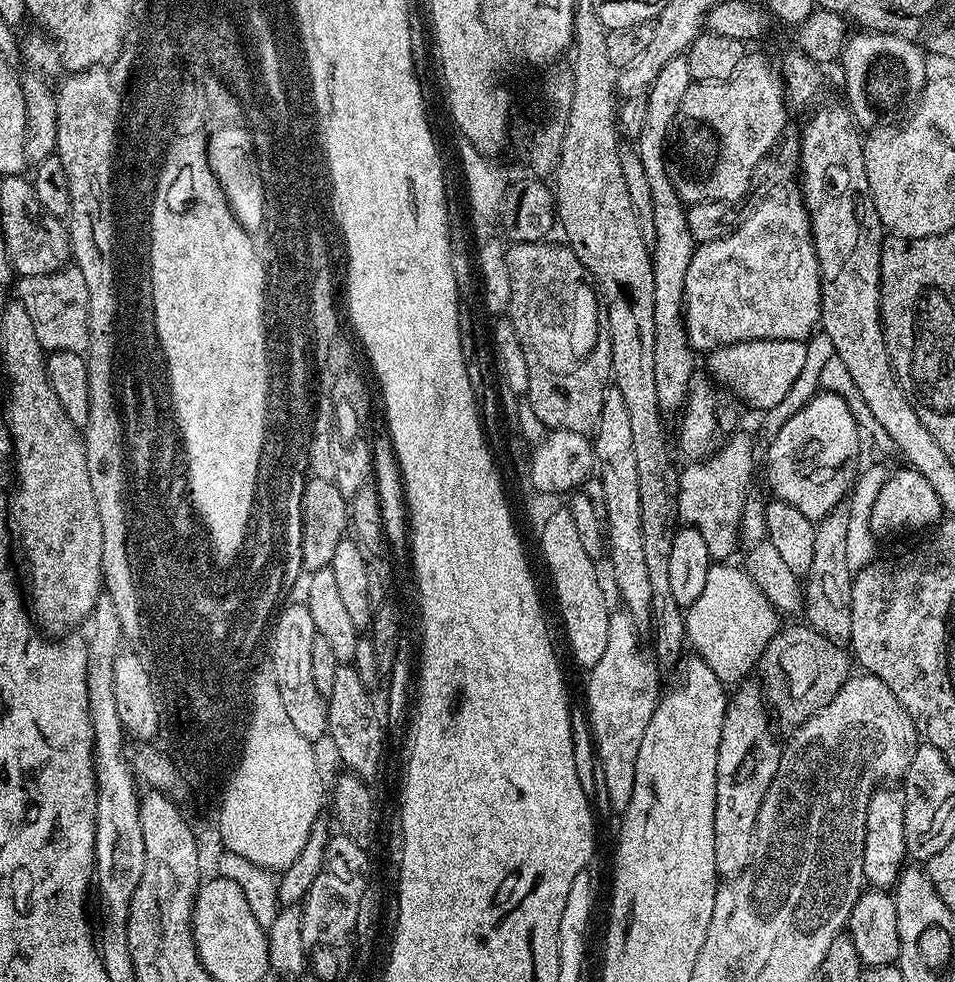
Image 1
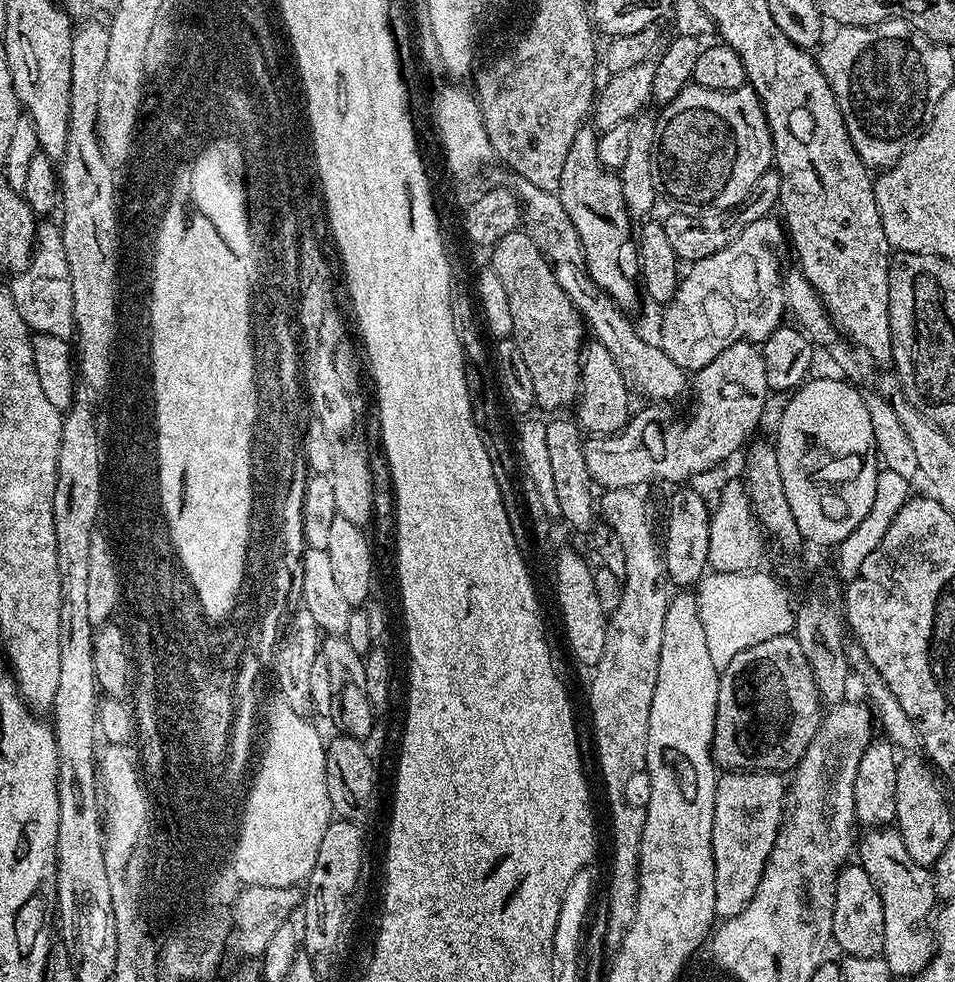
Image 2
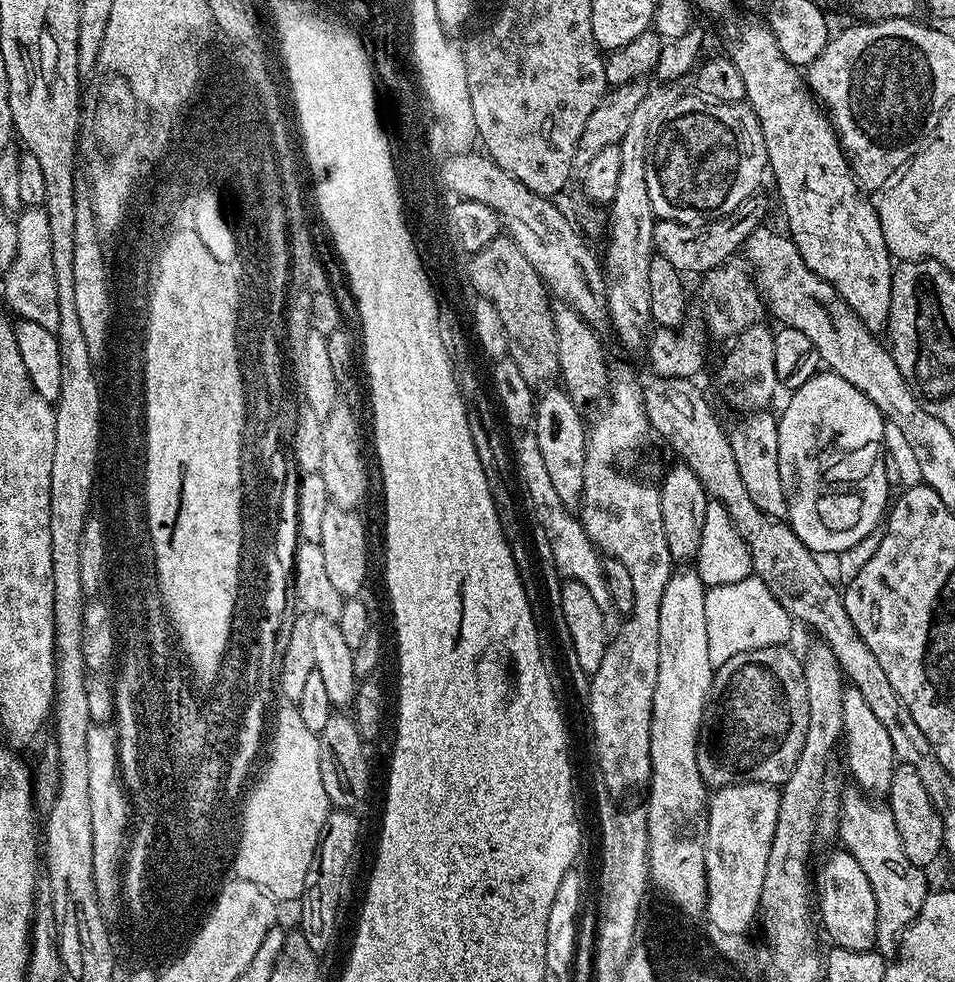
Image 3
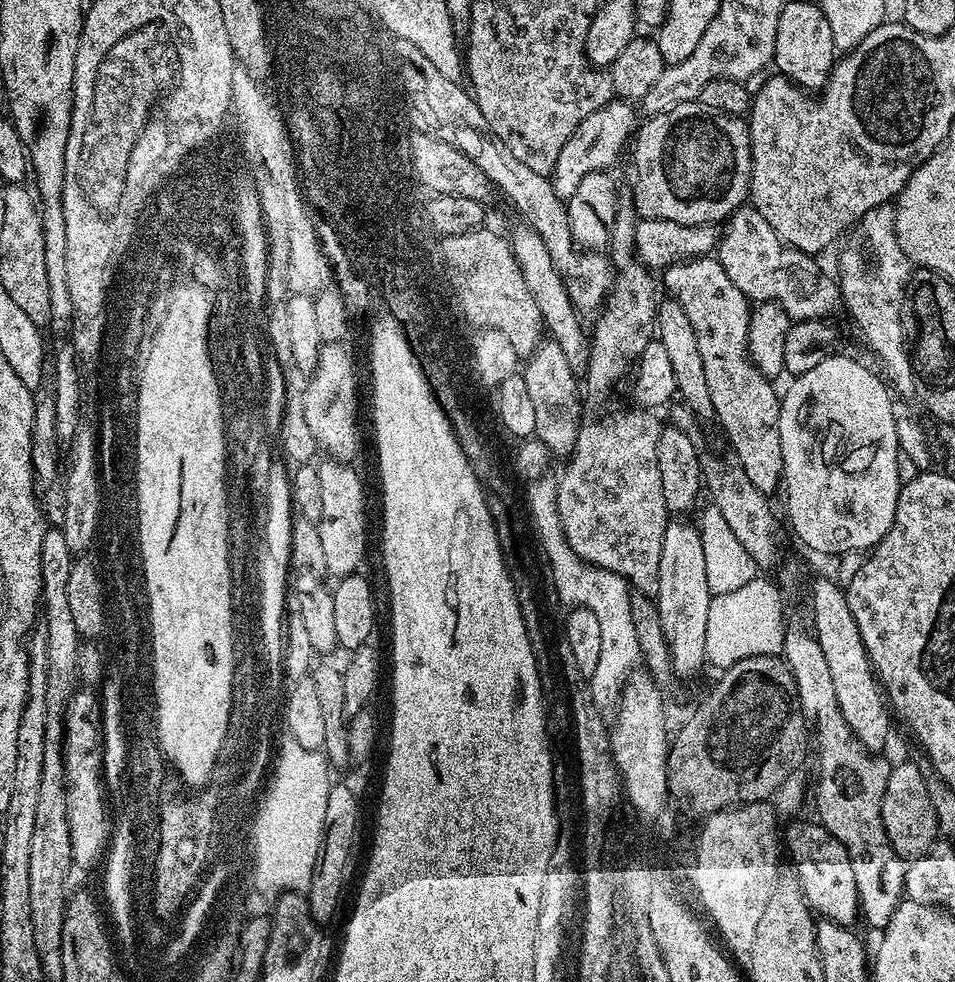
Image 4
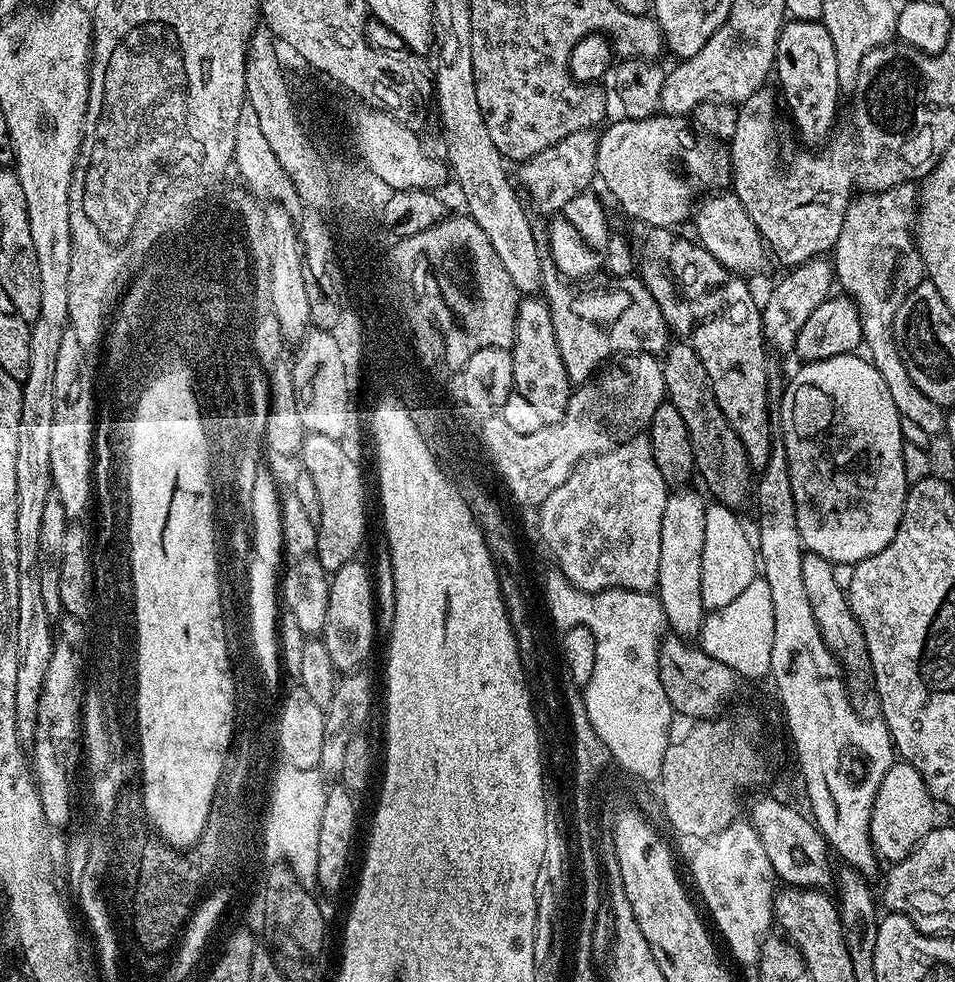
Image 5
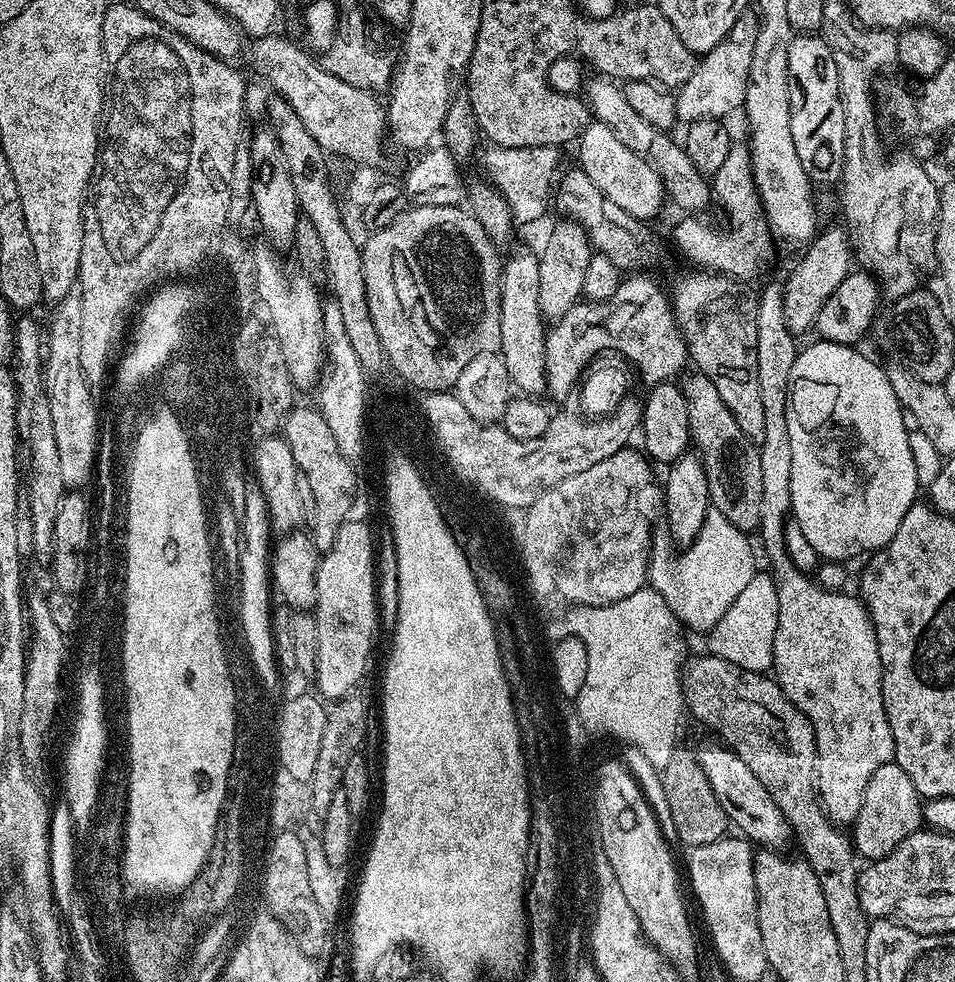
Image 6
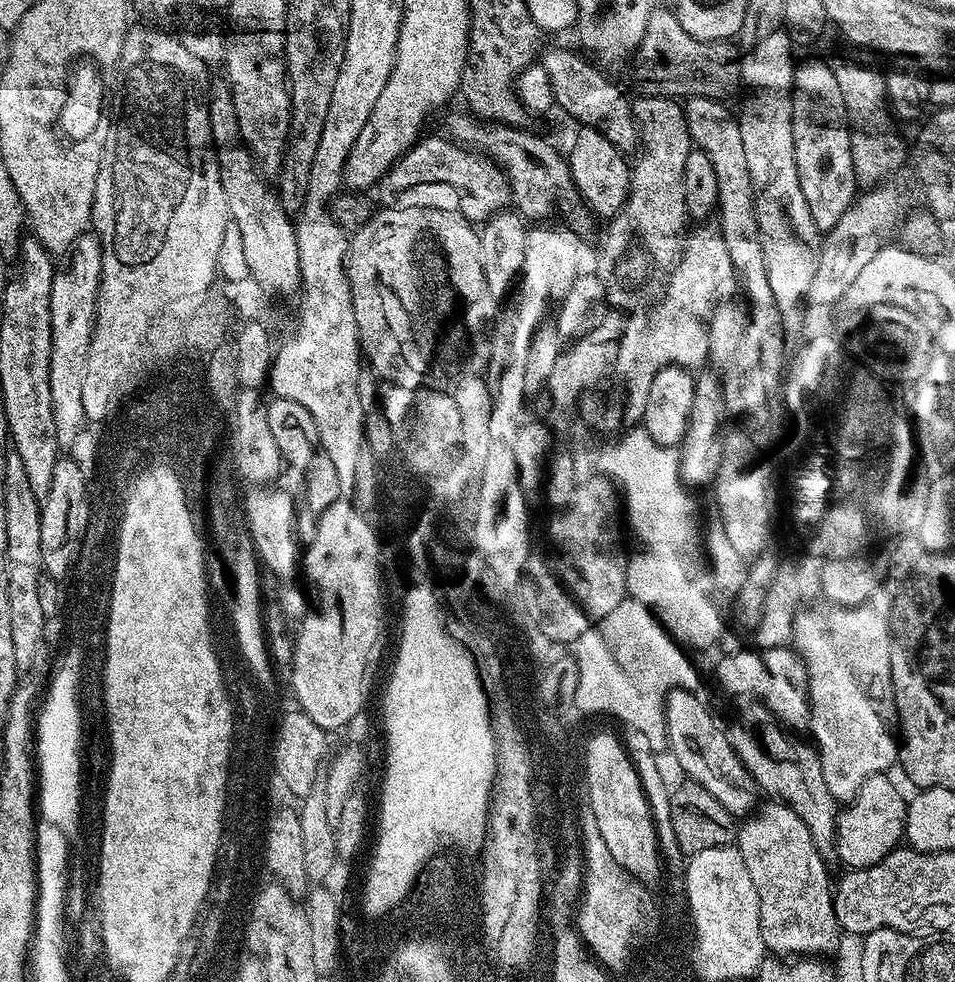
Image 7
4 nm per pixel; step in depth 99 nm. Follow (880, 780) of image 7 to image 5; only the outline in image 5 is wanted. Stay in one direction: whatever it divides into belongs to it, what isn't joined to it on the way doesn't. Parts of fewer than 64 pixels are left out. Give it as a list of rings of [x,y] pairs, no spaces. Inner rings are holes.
[[[893,762],[882,778],[882,786],[878,786],[878,794],[870,810],[868,833],[876,847],[877,857],[887,862],[907,858],[919,846],[922,838],[937,827],[936,808],[937,801],[932,799],[922,774],[918,774],[915,766],[907,762]]]

